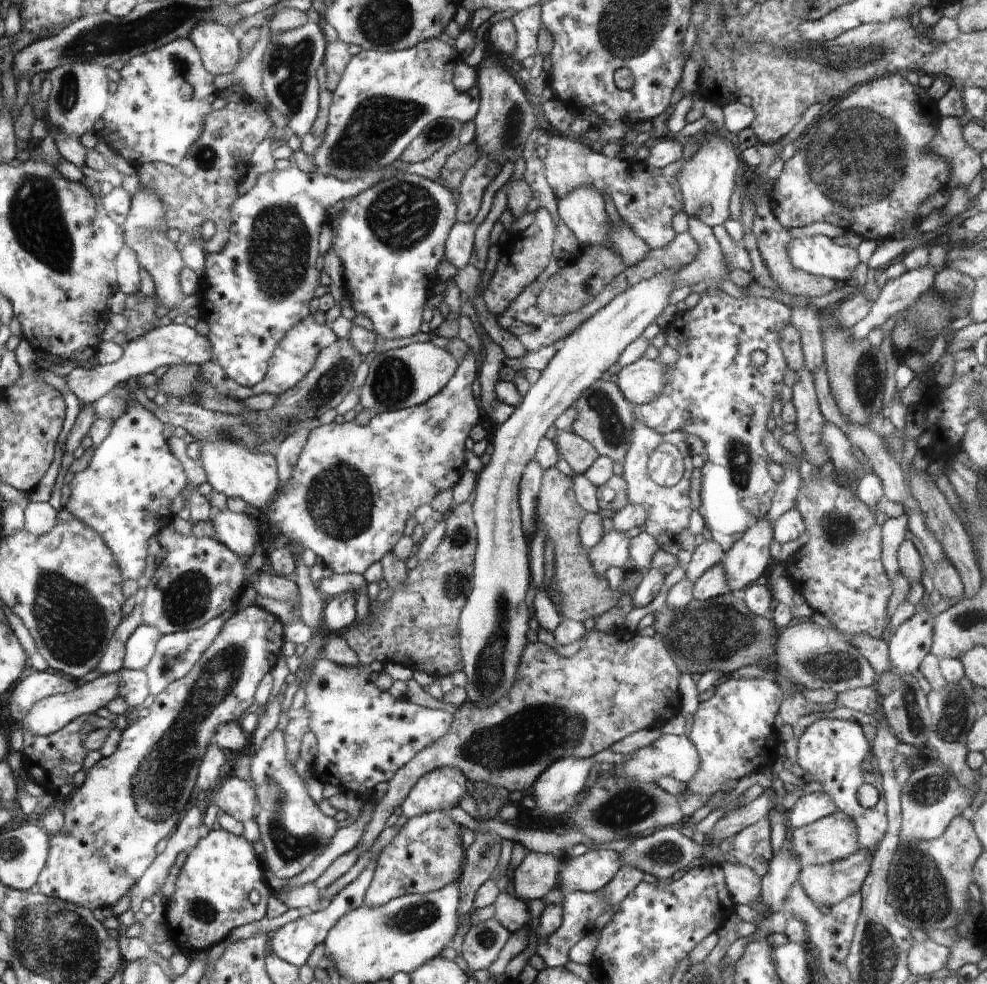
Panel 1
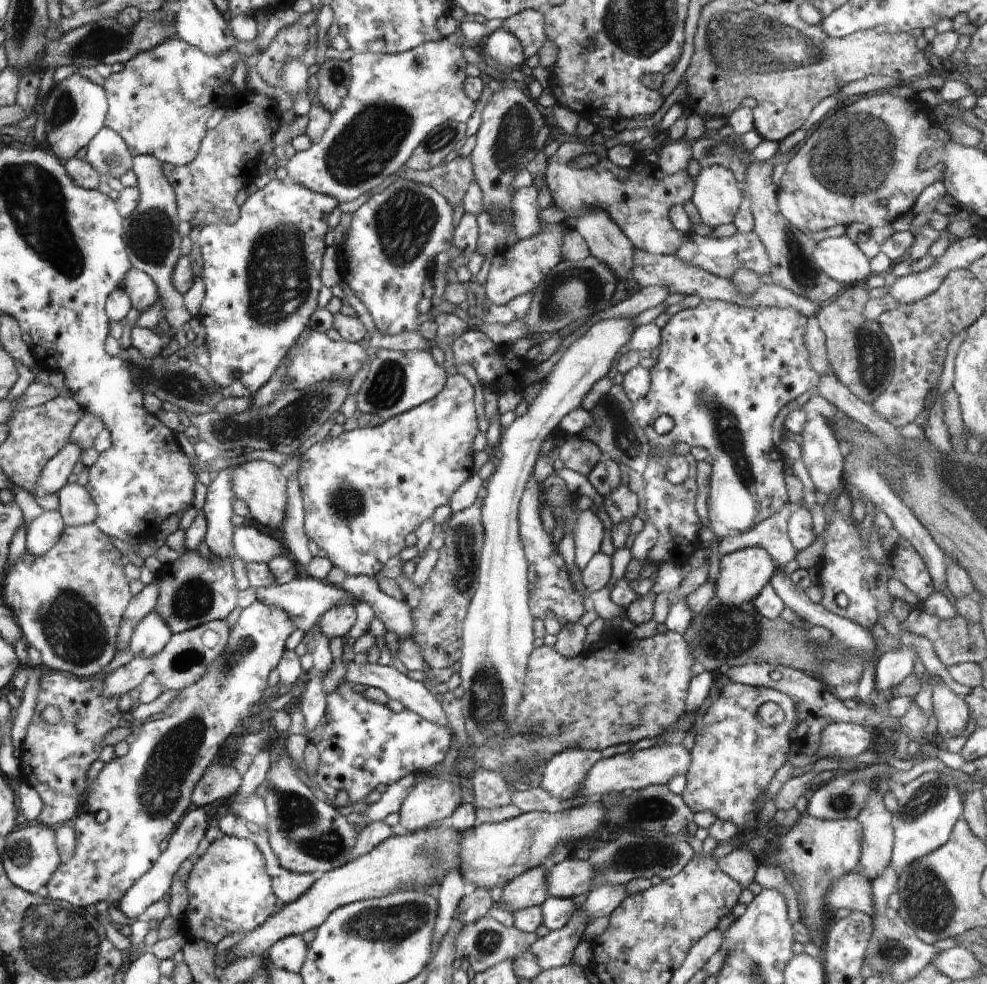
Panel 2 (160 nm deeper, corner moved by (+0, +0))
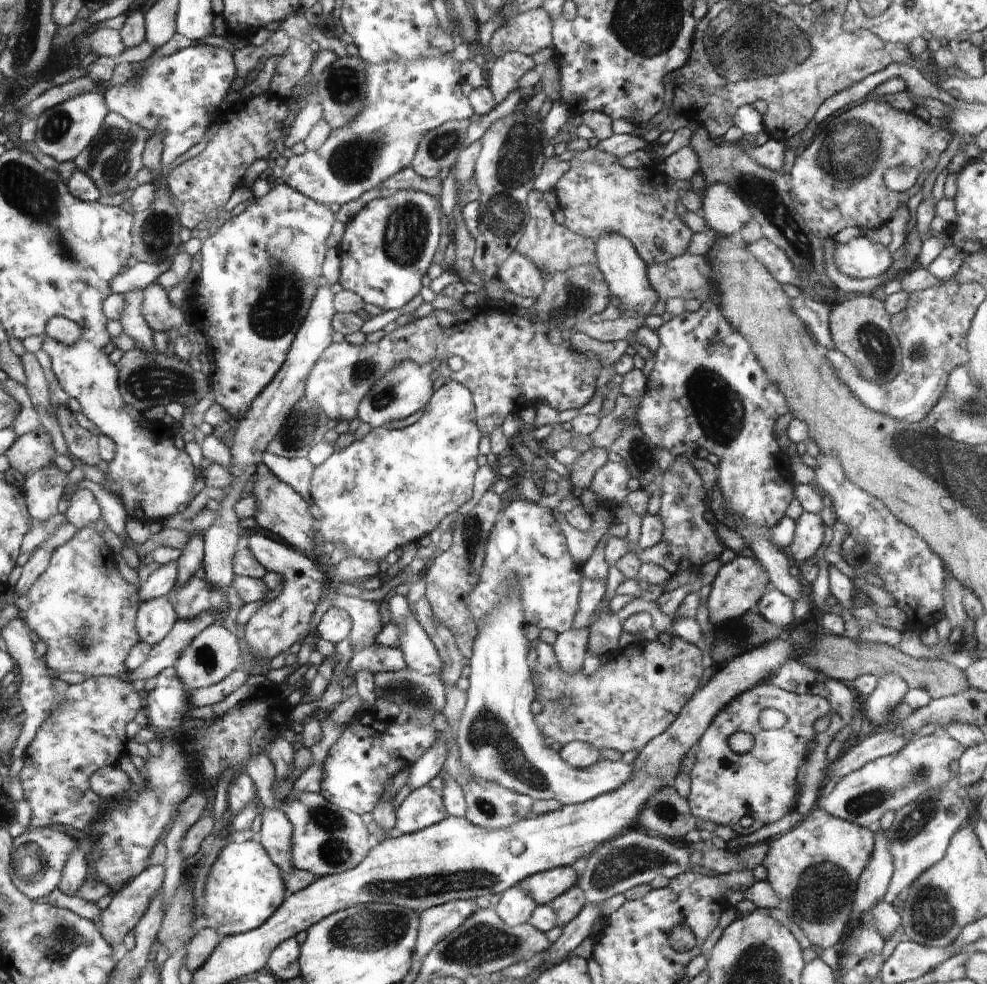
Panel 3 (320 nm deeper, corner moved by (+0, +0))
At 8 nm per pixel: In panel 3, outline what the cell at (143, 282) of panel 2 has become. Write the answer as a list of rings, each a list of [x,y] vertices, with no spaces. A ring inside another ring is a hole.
[[[155,282],[150,283],[144,290],[142,314],[153,332],[171,334],[180,328],[182,322],[188,319],[180,308],[172,305],[165,290]]]

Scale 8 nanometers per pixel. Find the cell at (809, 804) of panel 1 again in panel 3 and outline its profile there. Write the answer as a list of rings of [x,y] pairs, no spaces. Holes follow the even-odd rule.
[[[942,727],[910,741],[900,752],[877,758],[857,771],[843,776],[826,798],[818,798],[817,808],[836,818],[853,822],[874,832],[888,810],[896,812],[916,800],[928,787],[946,785],[953,778],[950,762],[958,760],[965,748]]]

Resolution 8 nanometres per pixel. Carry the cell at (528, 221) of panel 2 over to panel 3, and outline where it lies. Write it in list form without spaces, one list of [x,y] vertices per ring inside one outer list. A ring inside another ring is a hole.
[[[532,189],[527,196],[528,224],[524,227],[522,238],[515,248],[529,258],[541,271],[545,280],[555,272],[565,271],[578,265],[590,265],[597,268],[596,245],[593,240],[584,238],[564,225],[556,223],[553,212],[544,200],[543,193]]]

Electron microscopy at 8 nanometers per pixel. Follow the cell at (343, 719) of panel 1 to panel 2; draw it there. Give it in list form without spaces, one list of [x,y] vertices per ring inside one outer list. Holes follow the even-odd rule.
[[[344,680],[333,692],[326,694],[325,714],[328,721],[320,735],[322,739],[316,744],[320,765],[314,782],[326,794],[327,803],[333,804],[336,796],[343,794],[359,809],[360,800],[364,800],[379,784],[390,786],[408,774],[431,772],[434,766],[441,765],[451,748],[454,735],[449,726],[440,726],[436,722],[425,720],[406,708],[393,712],[387,704],[375,703],[364,697],[362,692],[355,692],[353,687],[352,682]]]

